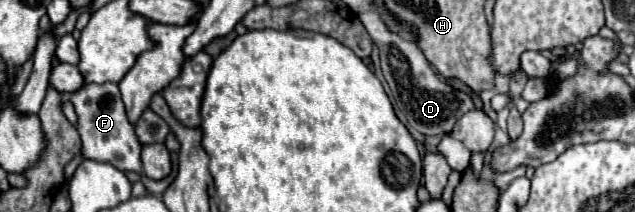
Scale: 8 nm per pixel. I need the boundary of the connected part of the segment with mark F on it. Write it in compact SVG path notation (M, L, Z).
M107 82L107 84L89 84L81 88L79 92L71 94L71 102L77 112L77 130L83 140L83 156L99 162L109 162L115 168L127 172L137 172L141 174L141 144L135 136L133 124L127 118L119 84Z

